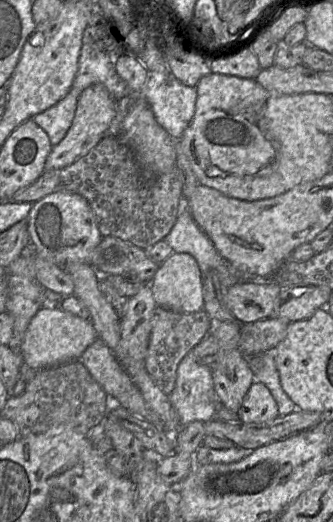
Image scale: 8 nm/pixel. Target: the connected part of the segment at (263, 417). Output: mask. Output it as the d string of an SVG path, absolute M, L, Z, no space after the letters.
M256 380L244 396L236 414L243 424L267 423L279 415L278 406L272 394L263 383Z

